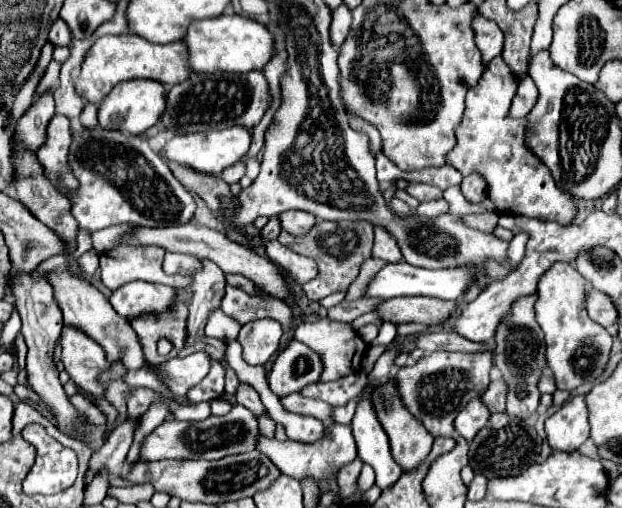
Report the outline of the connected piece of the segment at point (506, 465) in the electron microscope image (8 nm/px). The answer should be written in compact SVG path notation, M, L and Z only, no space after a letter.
M493 414L489 424L477 432L469 450L469 466L475 474L483 474L487 480L509 478L521 474L541 452L541 436L527 422L517 422L507 414Z

